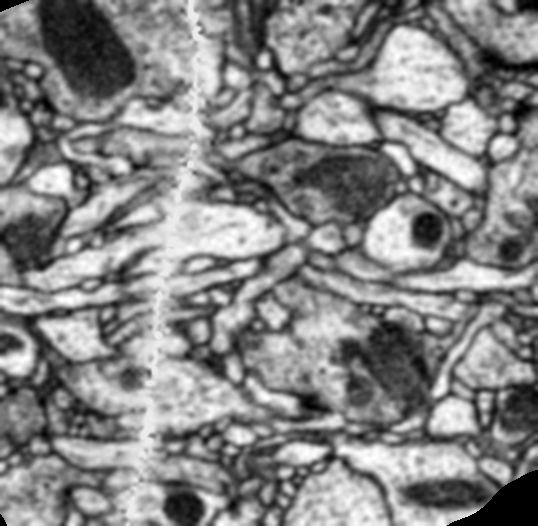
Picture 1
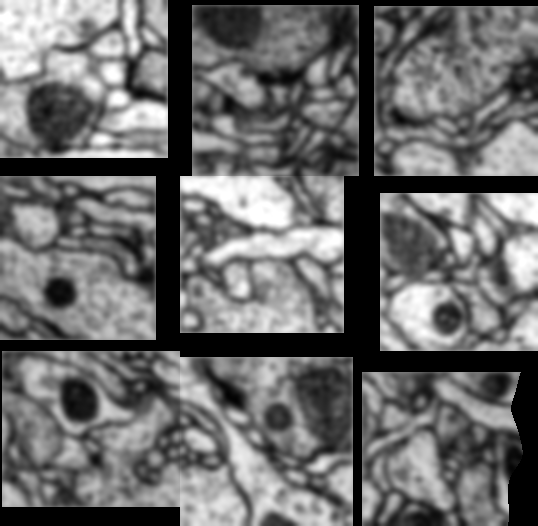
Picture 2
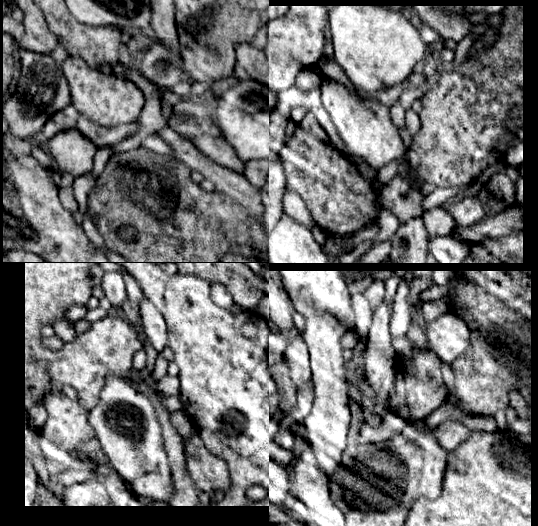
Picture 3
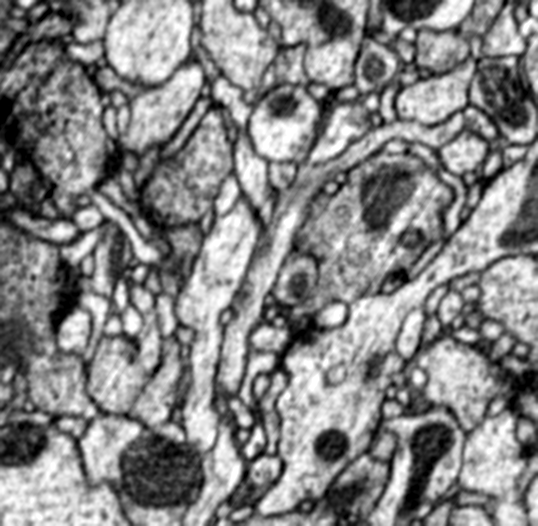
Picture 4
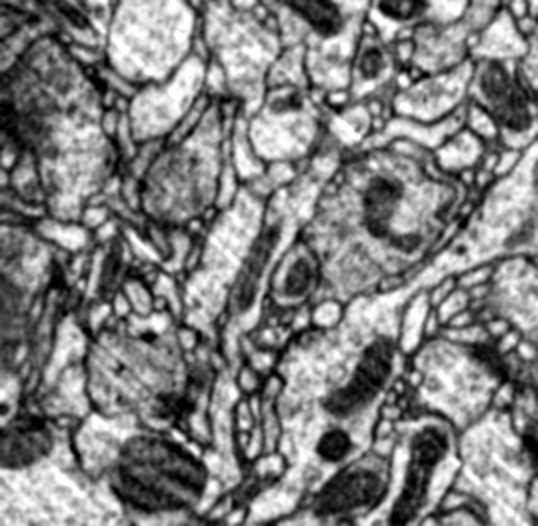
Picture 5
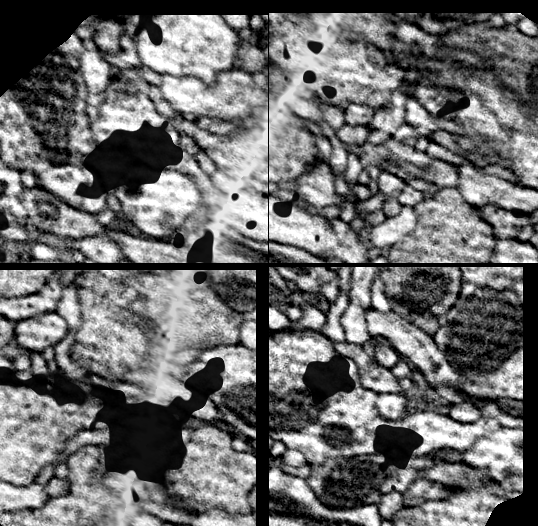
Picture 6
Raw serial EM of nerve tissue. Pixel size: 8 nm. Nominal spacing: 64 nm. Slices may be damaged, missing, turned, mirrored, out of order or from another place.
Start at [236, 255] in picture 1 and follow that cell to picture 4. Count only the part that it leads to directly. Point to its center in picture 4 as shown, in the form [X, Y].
[221, 265]

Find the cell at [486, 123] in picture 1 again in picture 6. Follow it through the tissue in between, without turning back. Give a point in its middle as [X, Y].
[129, 122]

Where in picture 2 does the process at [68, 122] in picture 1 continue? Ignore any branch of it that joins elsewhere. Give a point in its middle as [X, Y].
[152, 41]

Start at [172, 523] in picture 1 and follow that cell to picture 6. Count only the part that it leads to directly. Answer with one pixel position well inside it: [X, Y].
[286, 506]

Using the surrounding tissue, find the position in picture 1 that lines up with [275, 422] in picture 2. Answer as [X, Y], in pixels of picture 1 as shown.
[355, 399]

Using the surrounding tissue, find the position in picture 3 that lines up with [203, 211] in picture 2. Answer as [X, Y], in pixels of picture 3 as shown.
[290, 323]

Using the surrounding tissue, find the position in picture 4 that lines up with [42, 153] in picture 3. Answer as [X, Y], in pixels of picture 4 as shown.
[498, 155]

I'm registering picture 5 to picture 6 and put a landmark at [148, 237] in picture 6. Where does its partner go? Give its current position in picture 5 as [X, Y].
[315, 146]

